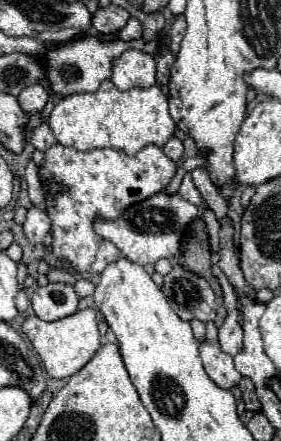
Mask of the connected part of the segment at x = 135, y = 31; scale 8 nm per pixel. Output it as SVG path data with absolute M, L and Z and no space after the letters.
M130 17L128 25L126 25L120 33L114 33L114 35L102 35L102 37L104 37L104 39L114 39L114 37L120 37L120 39L124 39L124 41L132 41L132 39L140 39L140 37L142 37L142 27L140 27L138 19Z

